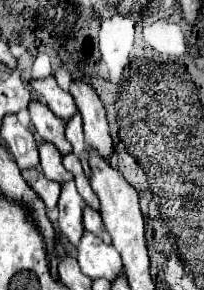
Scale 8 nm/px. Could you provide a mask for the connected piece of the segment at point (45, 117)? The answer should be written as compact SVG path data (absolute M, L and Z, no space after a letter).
M29 103L29 113L31 113L31 121L35 127L35 133L39 137L43 137L45 141L53 143L61 155L71 153L71 143L65 137L65 129L63 129L63 121L59 121L59 117L55 117L43 103Z

